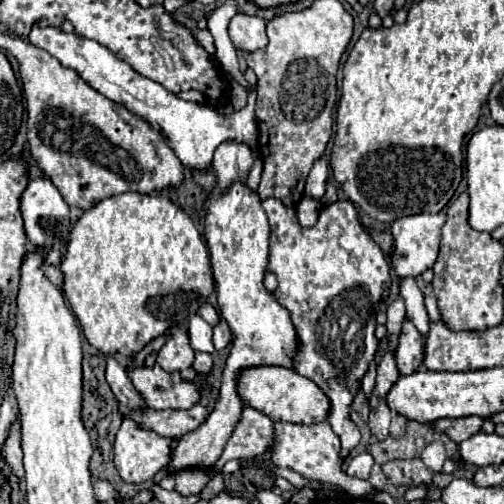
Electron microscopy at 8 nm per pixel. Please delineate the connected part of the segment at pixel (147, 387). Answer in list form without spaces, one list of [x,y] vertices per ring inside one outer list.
[[[158,364],[154,368],[138,366],[128,370],[134,388],[154,410],[188,410],[200,402],[202,386],[182,380],[180,372],[168,374]]]

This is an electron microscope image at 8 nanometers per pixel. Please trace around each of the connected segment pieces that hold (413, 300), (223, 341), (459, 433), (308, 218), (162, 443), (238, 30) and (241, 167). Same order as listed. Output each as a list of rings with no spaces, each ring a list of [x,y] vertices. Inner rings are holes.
[[[412,276],[400,278],[400,296],[406,304],[408,310],[408,318],[412,320],[412,324],[418,328],[420,334],[426,334],[426,326],[428,326],[428,312],[424,308],[424,294],[420,292],[416,280]]]
[[[220,320],[216,326],[214,326],[214,336],[212,336],[212,342],[214,342],[214,348],[216,350],[222,350],[226,348],[226,344],[232,342],[232,334],[230,334],[230,328],[224,320]]]
[[[466,416],[466,418],[442,418],[430,426],[438,432],[448,434],[450,440],[460,444],[460,442],[468,440],[470,436],[478,434],[482,422],[484,422],[484,418],[480,418],[480,416]]]
[[[304,196],[304,198],[300,200],[296,212],[298,212],[298,220],[300,220],[300,224],[308,228],[308,226],[314,226],[314,224],[316,224],[316,220],[318,220],[318,212],[320,212],[320,204],[318,204],[318,200]]]
[[[124,418],[116,442],[114,442],[114,464],[122,476],[124,482],[148,482],[154,478],[156,472],[168,466],[170,462],[170,438],[158,436],[154,430],[146,430],[140,424],[136,424],[132,418]]]
[[[238,12],[228,24],[228,34],[232,44],[246,52],[266,46],[266,22],[258,16]]]
[[[224,142],[222,146],[218,146],[212,162],[212,168],[218,178],[218,188],[226,192],[236,180],[246,184],[252,164],[254,164],[254,158],[246,144]]]

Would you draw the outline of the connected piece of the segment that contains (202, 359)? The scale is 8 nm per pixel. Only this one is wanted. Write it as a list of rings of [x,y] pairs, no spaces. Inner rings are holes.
[[[196,352],[196,360],[194,360],[194,370],[198,374],[206,374],[212,368],[212,356],[204,354],[204,352]]]

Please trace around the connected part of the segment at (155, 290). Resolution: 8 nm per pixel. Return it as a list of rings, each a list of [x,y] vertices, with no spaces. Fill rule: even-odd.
[[[124,192],[86,210],[70,232],[60,270],[64,276],[64,296],[80,322],[82,334],[104,356],[116,352],[128,358],[134,356],[170,326],[186,322],[196,314],[198,306],[214,290],[208,250],[194,222],[164,194]]]

